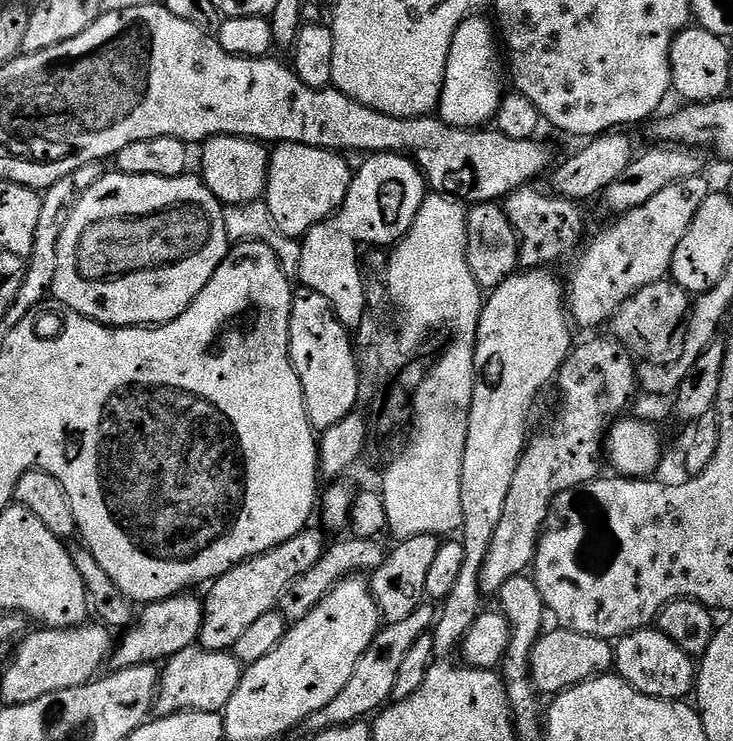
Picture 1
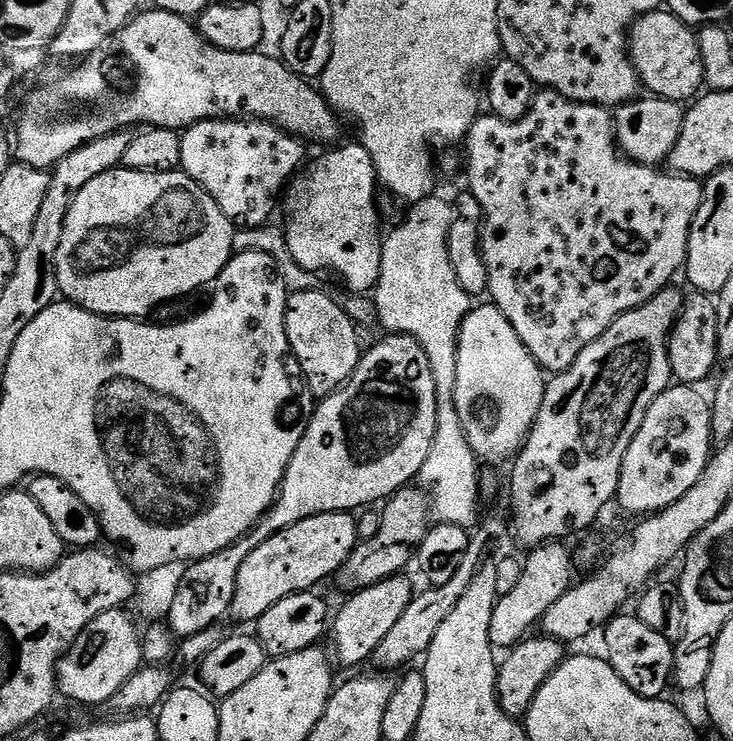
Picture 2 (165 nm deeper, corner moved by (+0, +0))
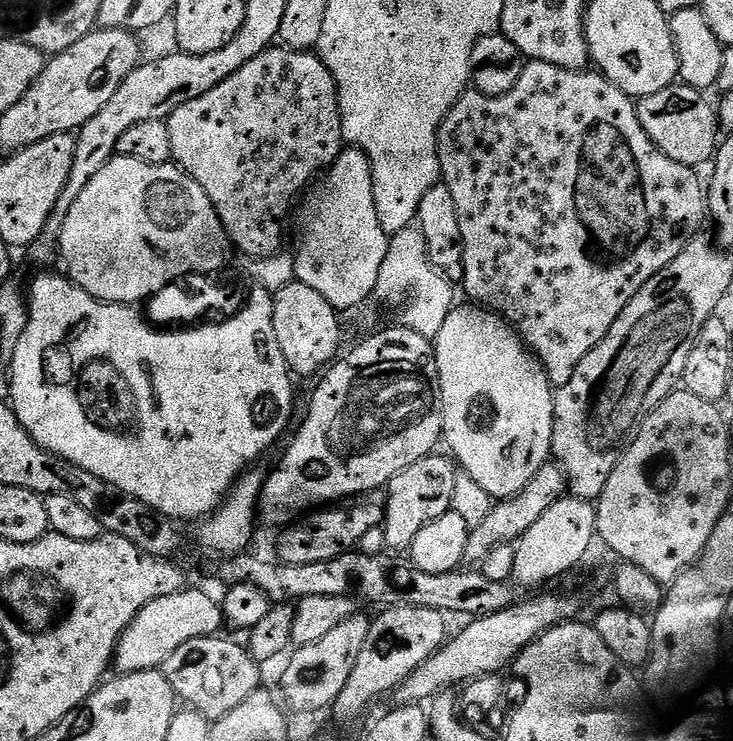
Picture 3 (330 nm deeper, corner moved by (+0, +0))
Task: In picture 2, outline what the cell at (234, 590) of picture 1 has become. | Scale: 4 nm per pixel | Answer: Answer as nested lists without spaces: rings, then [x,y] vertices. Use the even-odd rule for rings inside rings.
[[[323,512],[310,518],[302,518],[302,522],[294,522],[294,526],[266,538],[266,542],[262,542],[262,546],[258,546],[258,550],[254,550],[254,554],[250,554],[246,562],[242,562],[242,570],[238,570],[230,609],[231,619],[249,620],[249,622],[260,620],[262,614],[266,614],[266,610],[274,606],[274,602],[282,602],[282,598],[290,594],[311,592],[317,587],[315,584],[322,583],[327,576],[328,579],[335,577],[336,571],[356,549],[358,543],[356,524],[357,517],[351,512]]]

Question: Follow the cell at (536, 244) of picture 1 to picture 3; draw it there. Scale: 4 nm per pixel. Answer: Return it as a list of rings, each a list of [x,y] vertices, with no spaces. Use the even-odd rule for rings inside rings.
[[[533,60],[525,63],[522,78],[518,78],[510,94],[487,96],[469,90],[453,106],[450,114],[446,114],[440,135],[436,137],[436,149],[442,182],[450,190],[454,207],[458,210],[458,230],[462,234],[464,255],[462,287],[468,295],[465,297],[471,303],[503,316],[516,329],[528,351],[546,370],[553,386],[565,384],[574,378],[574,370],[582,358],[586,358],[586,354],[590,354],[590,350],[594,350],[594,346],[606,338],[610,326],[614,326],[634,294],[638,294],[638,290],[642,290],[642,286],[646,286],[654,274],[670,266],[670,262],[684,252],[688,241],[701,231],[700,223],[706,220],[706,184],[703,179],[700,181],[699,171],[674,162],[674,158],[666,158],[666,154],[654,146],[646,130],[642,130],[642,122],[638,122],[636,113],[636,100],[596,70],[575,72],[562,66],[550,66],[550,62]]]

